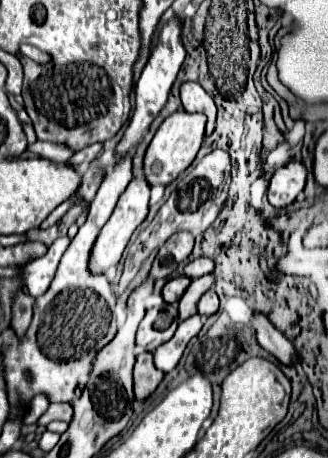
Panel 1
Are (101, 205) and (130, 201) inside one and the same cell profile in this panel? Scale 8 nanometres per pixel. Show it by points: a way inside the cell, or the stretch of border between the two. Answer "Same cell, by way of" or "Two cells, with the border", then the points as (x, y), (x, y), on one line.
Two cells, with the border (109, 277), (102, 274), (91, 274), (89, 272), (89, 258), (102, 227), (110, 219), (120, 195), (125, 193), (126, 187), (128, 187), (133, 178)

